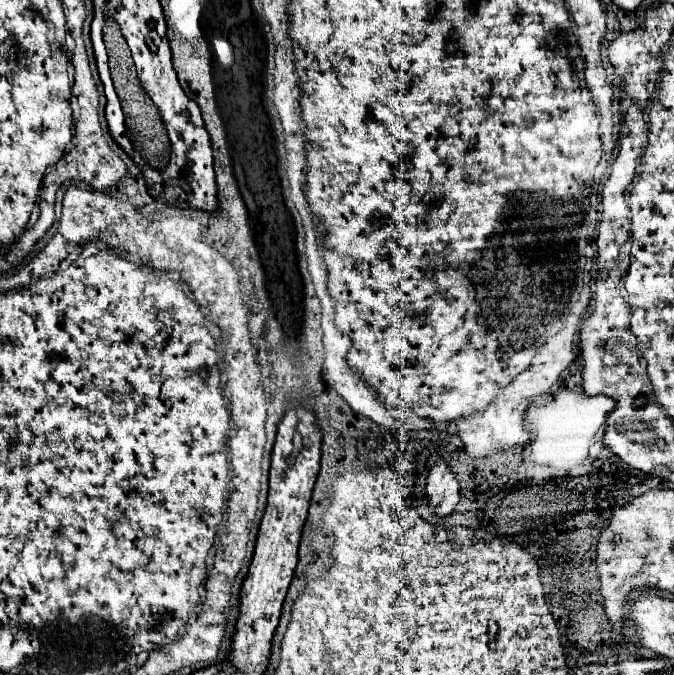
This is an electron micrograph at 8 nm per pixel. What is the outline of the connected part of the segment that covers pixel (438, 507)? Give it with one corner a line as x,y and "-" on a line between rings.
438,461
430,469
426,479
426,495
432,515
436,517
446,517
456,509
460,501
460,485
444,461

